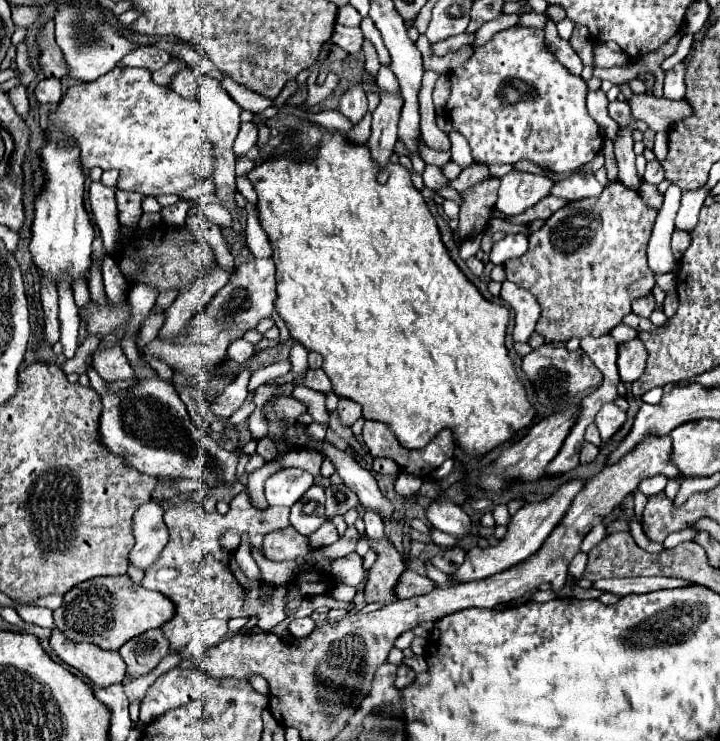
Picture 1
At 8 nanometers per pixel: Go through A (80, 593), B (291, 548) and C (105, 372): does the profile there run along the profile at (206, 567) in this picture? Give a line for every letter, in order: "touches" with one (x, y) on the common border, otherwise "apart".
A: touches (165, 596)
B: touches (270, 532)
C: apart

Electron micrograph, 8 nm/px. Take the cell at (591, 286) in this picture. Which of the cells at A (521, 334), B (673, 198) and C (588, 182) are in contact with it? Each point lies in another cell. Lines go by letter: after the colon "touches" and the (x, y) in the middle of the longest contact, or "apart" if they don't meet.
A: touches (533, 296)
B: touches (647, 245)
C: touches (591, 196)

